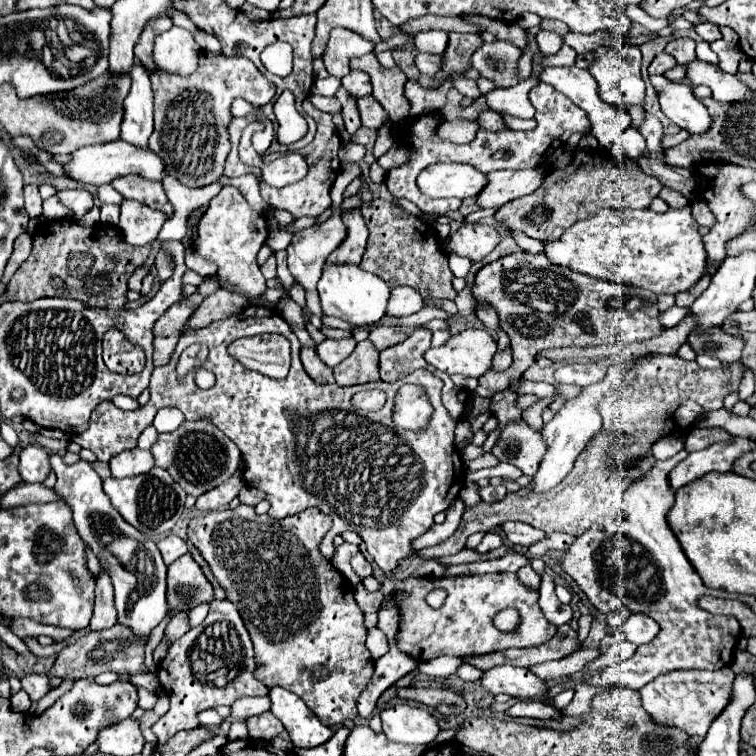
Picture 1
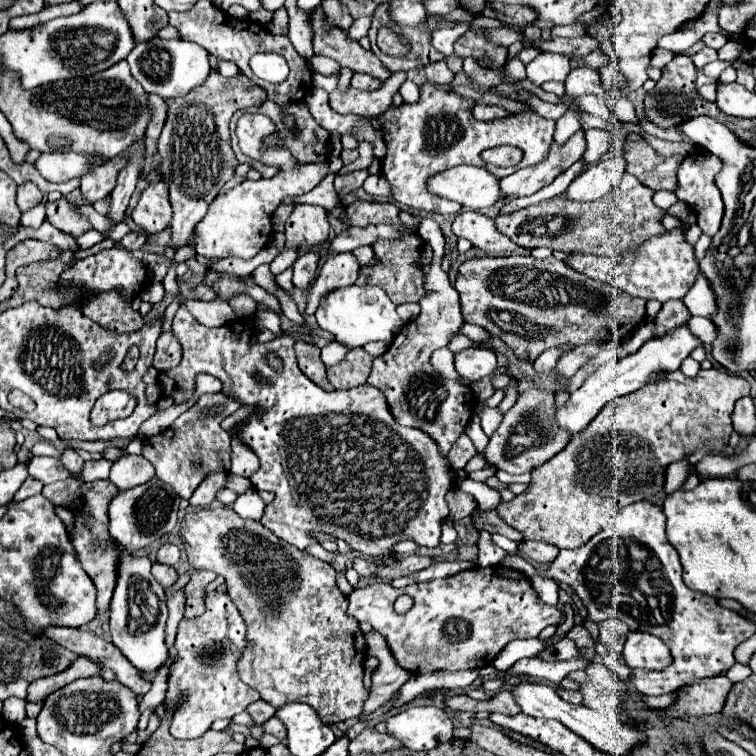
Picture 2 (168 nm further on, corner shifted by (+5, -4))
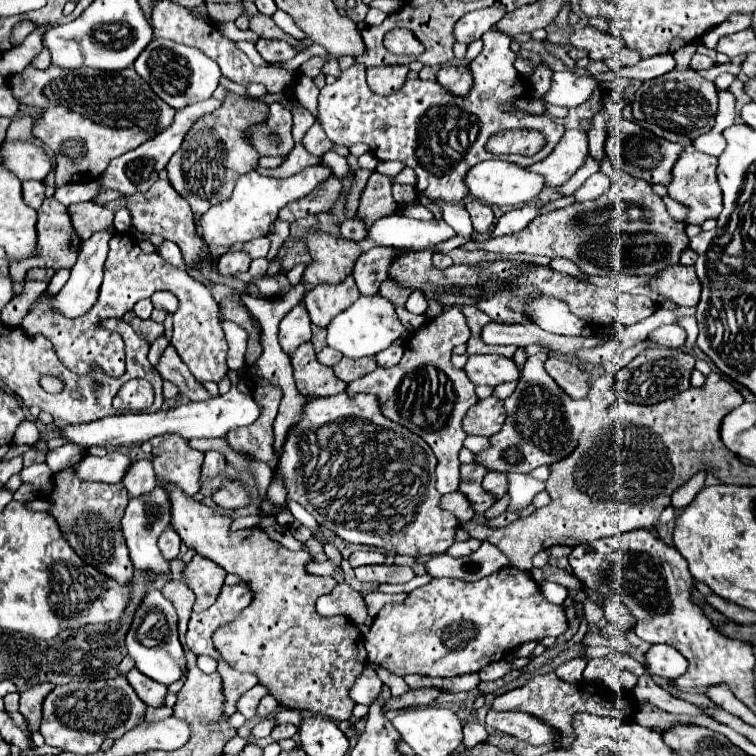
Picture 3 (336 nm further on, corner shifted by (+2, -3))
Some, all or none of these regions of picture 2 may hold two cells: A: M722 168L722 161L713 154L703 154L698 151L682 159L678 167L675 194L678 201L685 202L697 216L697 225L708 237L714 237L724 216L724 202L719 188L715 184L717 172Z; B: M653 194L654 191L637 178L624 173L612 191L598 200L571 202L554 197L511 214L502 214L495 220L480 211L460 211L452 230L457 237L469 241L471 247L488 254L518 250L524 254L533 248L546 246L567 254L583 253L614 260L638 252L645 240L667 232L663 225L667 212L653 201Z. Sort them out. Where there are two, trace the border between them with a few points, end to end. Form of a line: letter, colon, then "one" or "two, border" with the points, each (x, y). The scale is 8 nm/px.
A: one
B: two, border (495, 220), (495, 227), (525, 251)

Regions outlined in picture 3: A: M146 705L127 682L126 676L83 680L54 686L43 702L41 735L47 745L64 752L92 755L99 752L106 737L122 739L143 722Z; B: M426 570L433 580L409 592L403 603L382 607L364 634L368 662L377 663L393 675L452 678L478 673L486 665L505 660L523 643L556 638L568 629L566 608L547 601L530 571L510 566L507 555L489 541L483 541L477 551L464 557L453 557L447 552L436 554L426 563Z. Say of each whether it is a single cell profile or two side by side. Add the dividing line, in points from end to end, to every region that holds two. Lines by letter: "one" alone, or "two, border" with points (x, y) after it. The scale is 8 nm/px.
A: one
B: two, border (509, 566), (502, 566), (494, 572), (477, 579), (466, 580), (446, 576), (433, 578)

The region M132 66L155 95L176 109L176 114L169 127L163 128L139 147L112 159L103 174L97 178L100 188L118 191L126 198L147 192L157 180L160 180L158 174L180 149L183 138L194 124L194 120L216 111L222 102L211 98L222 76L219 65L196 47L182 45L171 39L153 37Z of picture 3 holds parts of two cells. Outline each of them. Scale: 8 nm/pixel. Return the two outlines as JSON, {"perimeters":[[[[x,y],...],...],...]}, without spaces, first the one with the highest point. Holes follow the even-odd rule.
{"perimeters":[[[[153,37],[132,66],[139,77],[148,83],[155,95],[176,110],[211,98],[222,76],[219,65],[196,47],[159,37]]],[[[209,98],[176,110],[176,114],[169,127],[163,128],[155,136],[141,143],[139,147],[116,157],[116,159],[112,159],[108,163],[108,167],[96,180],[100,188],[118,191],[126,198],[147,192],[157,180],[161,179],[158,174],[161,172],[161,169],[167,166],[167,162],[173,157],[174,153],[180,149],[181,144],[183,144],[183,138],[194,124],[194,120],[216,111],[221,102],[218,99]]]]}

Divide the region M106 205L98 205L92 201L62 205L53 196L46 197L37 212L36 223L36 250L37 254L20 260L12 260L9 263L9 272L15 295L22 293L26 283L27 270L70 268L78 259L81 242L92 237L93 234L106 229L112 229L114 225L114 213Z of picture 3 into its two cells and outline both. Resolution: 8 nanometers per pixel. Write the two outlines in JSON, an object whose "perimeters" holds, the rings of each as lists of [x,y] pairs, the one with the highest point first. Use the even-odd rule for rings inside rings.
{"perimeters":[[[[53,196],[46,197],[43,200],[43,204],[41,204],[41,207],[39,207],[36,212],[37,254],[20,260],[12,260],[12,262],[9,263],[9,272],[13,284],[13,292],[15,293],[15,295],[19,295],[24,289],[27,270],[33,268],[50,268],[54,270],[70,268],[75,265],[76,260],[78,259],[82,240],[75,233],[75,229],[73,229],[71,218],[68,215],[67,206],[59,203],[59,201],[57,201]]],[[[93,200],[67,206],[73,229],[82,241],[89,239],[96,232],[113,228],[114,213],[105,206],[98,205]]]]}

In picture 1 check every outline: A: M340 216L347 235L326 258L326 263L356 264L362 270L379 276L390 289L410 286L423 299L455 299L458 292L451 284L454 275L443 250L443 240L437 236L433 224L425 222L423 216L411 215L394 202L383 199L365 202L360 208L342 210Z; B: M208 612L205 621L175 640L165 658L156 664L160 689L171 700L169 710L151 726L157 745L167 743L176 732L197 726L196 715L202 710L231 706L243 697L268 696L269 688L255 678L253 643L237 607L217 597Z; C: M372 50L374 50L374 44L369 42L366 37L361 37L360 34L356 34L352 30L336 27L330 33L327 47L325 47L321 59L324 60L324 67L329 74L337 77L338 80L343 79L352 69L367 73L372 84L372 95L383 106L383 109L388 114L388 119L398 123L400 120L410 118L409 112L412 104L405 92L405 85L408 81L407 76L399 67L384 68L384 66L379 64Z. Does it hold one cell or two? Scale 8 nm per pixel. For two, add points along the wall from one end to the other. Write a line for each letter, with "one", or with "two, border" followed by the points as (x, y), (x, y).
A: two, border (360, 208), (360, 214), (367, 229), (367, 239), (358, 265)
B: one
C: two, border (371, 53), (366, 53), (361, 57), (354, 57), (349, 62), (351, 69)

